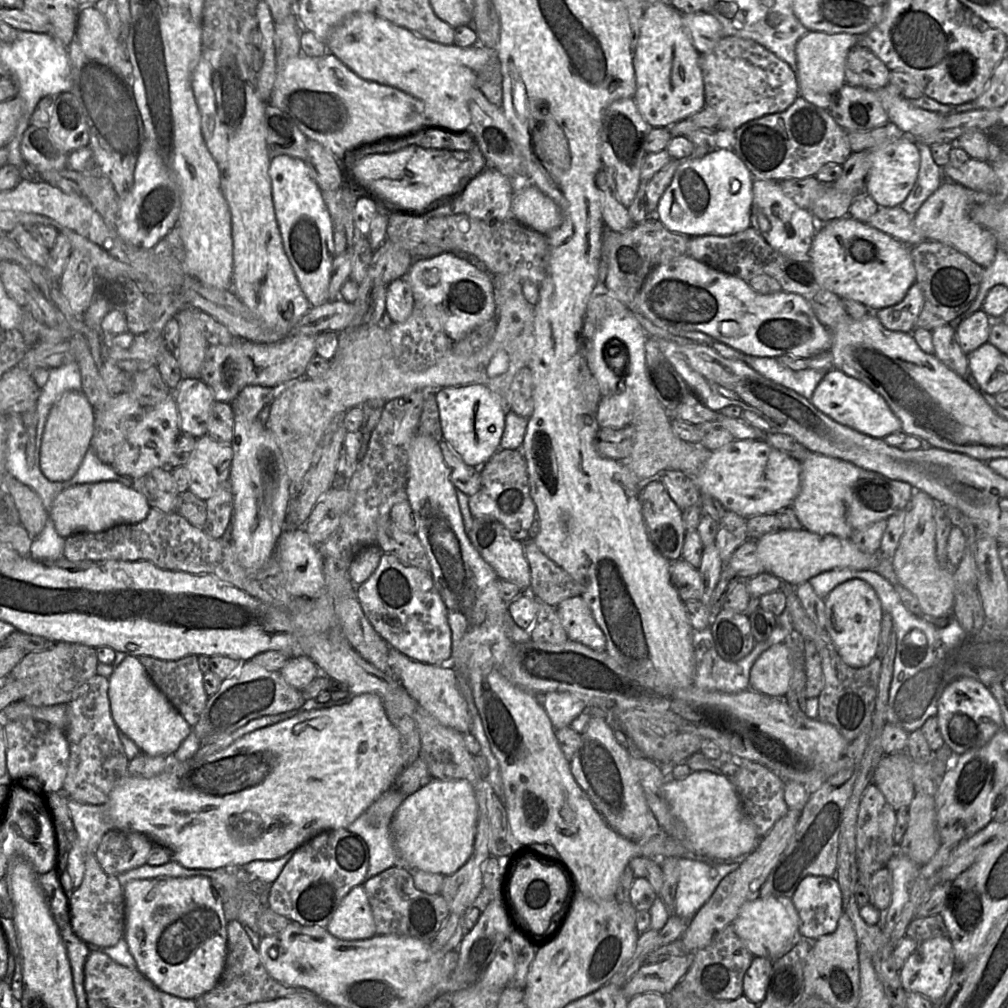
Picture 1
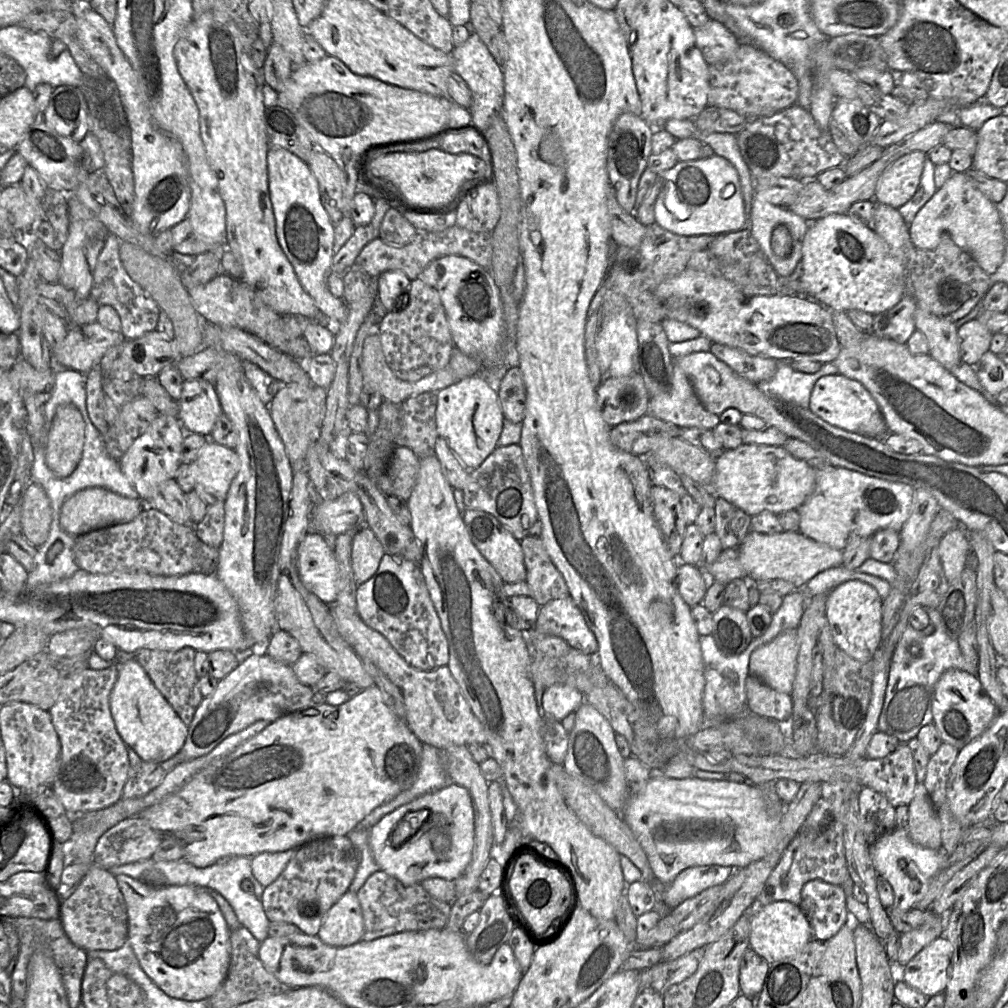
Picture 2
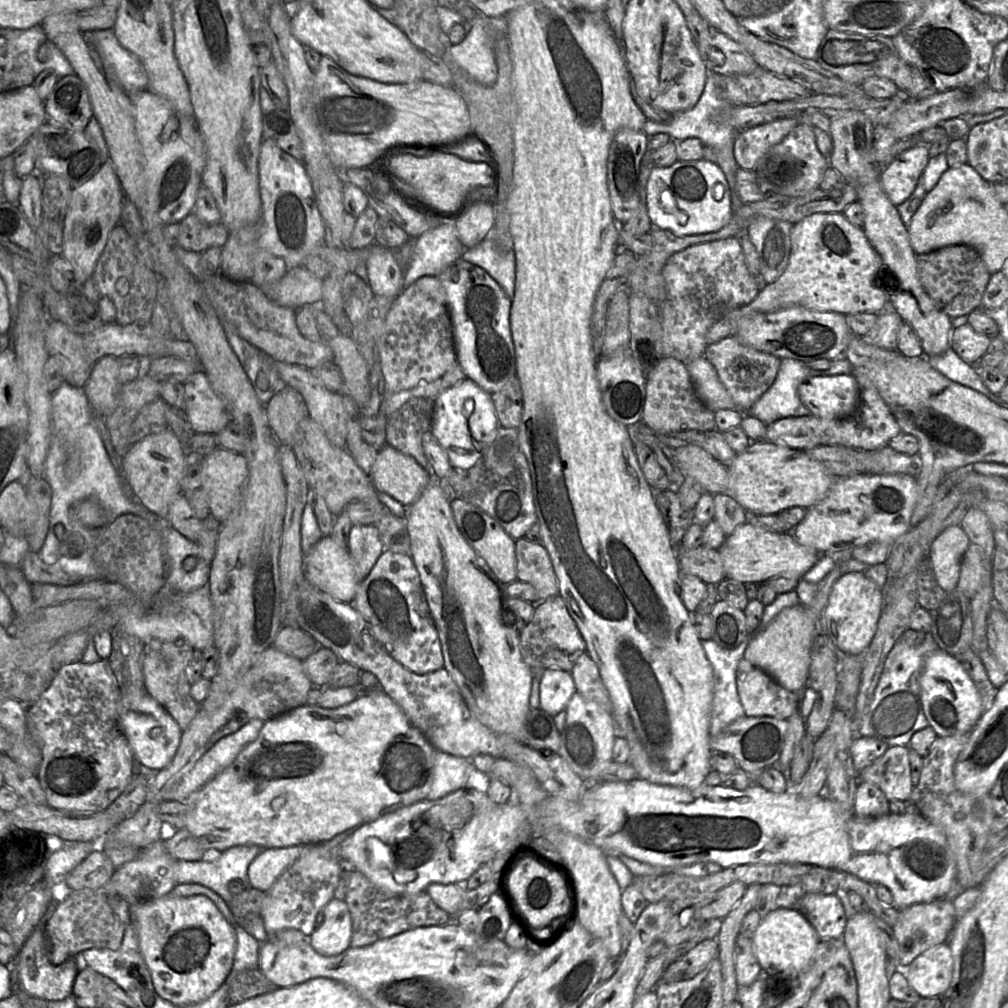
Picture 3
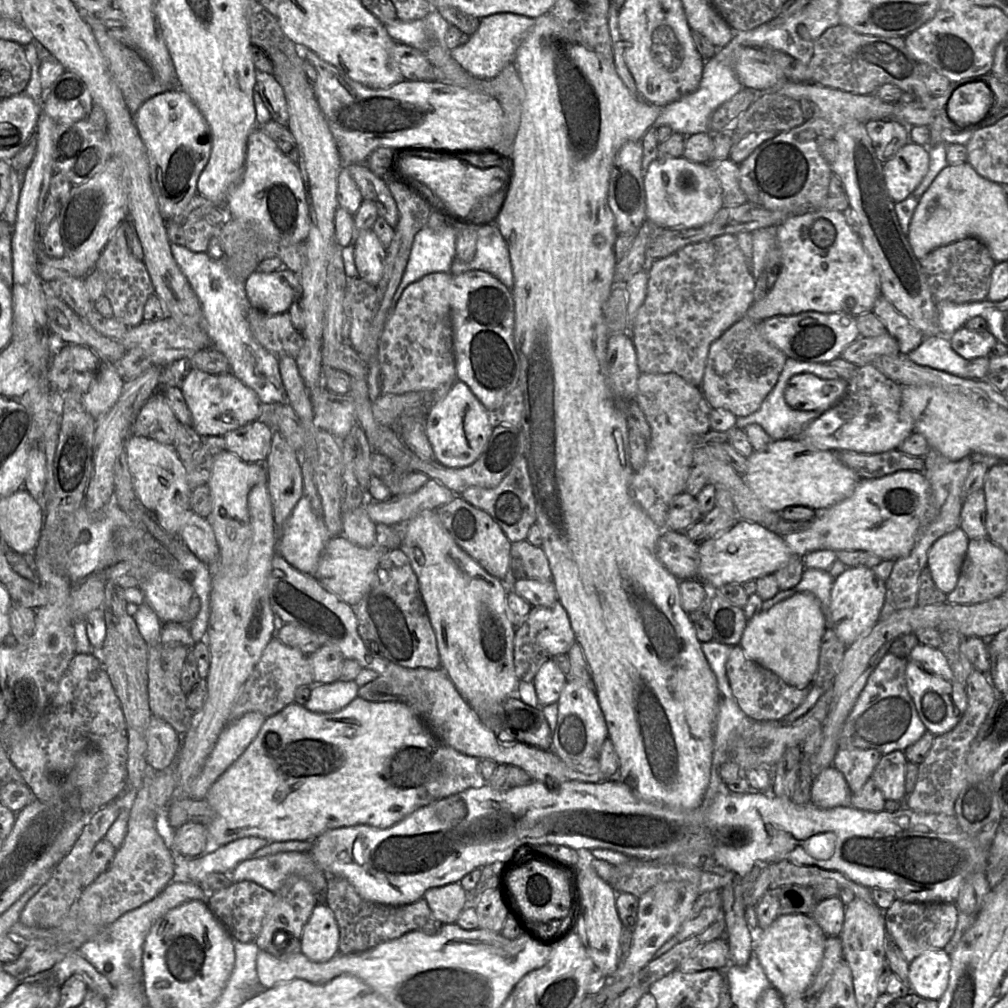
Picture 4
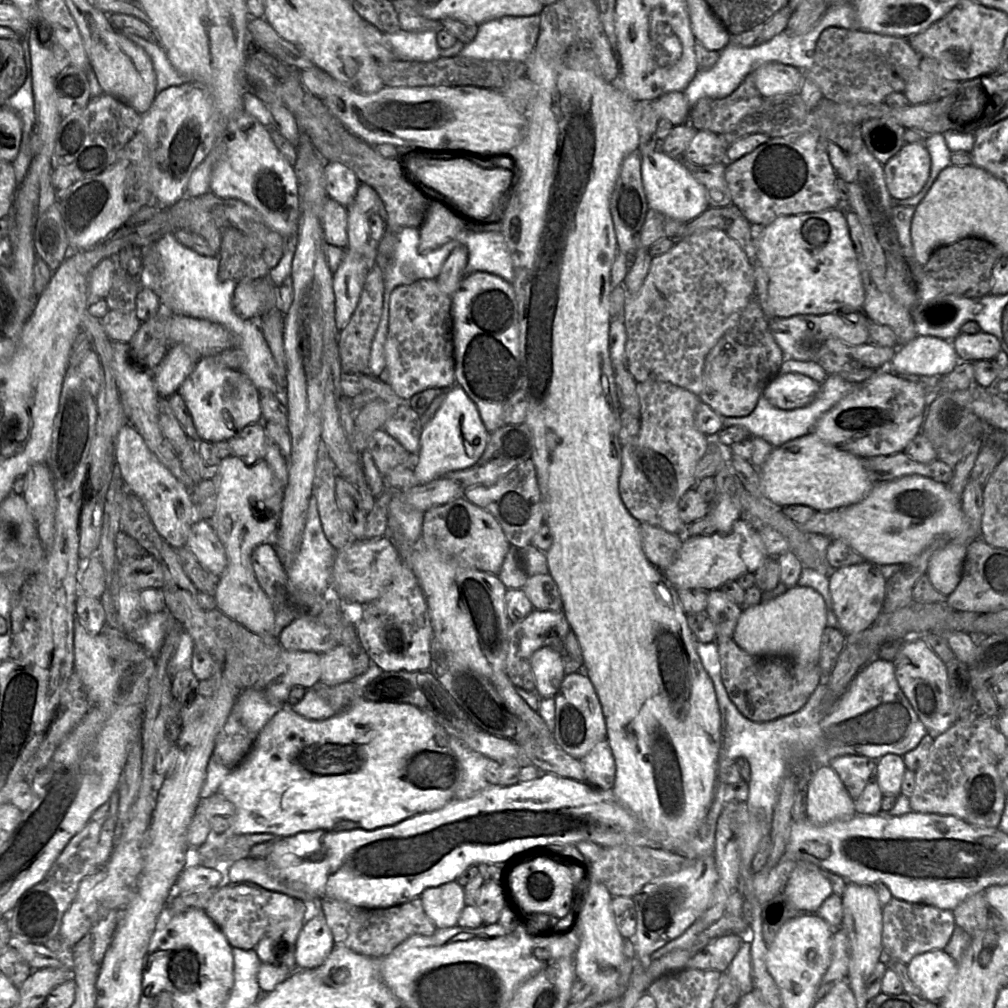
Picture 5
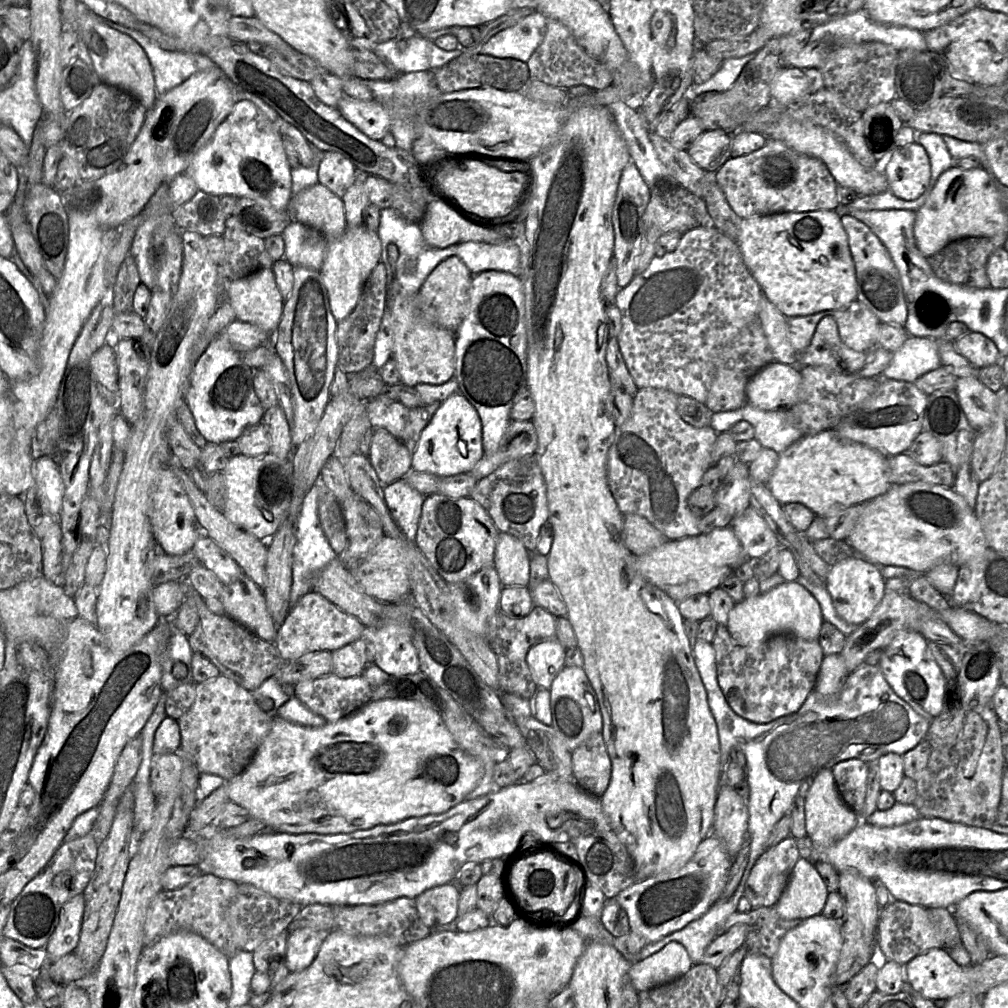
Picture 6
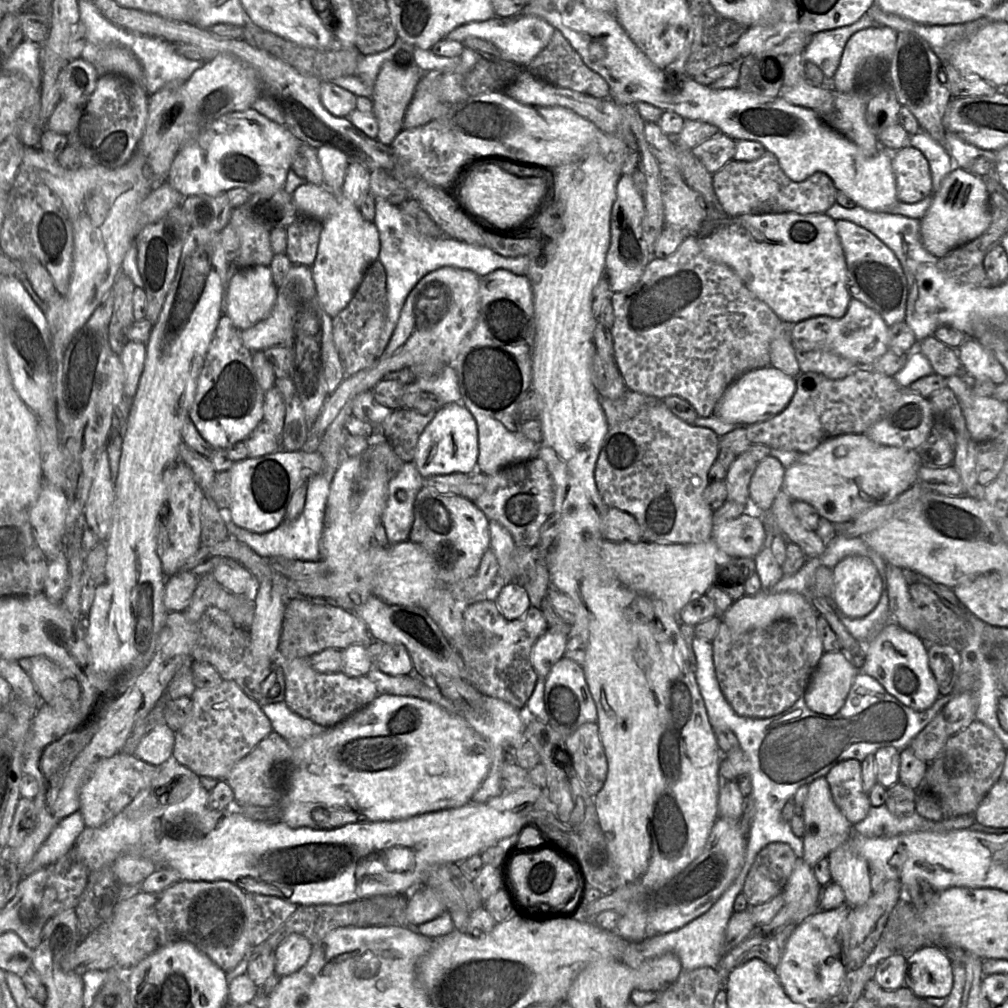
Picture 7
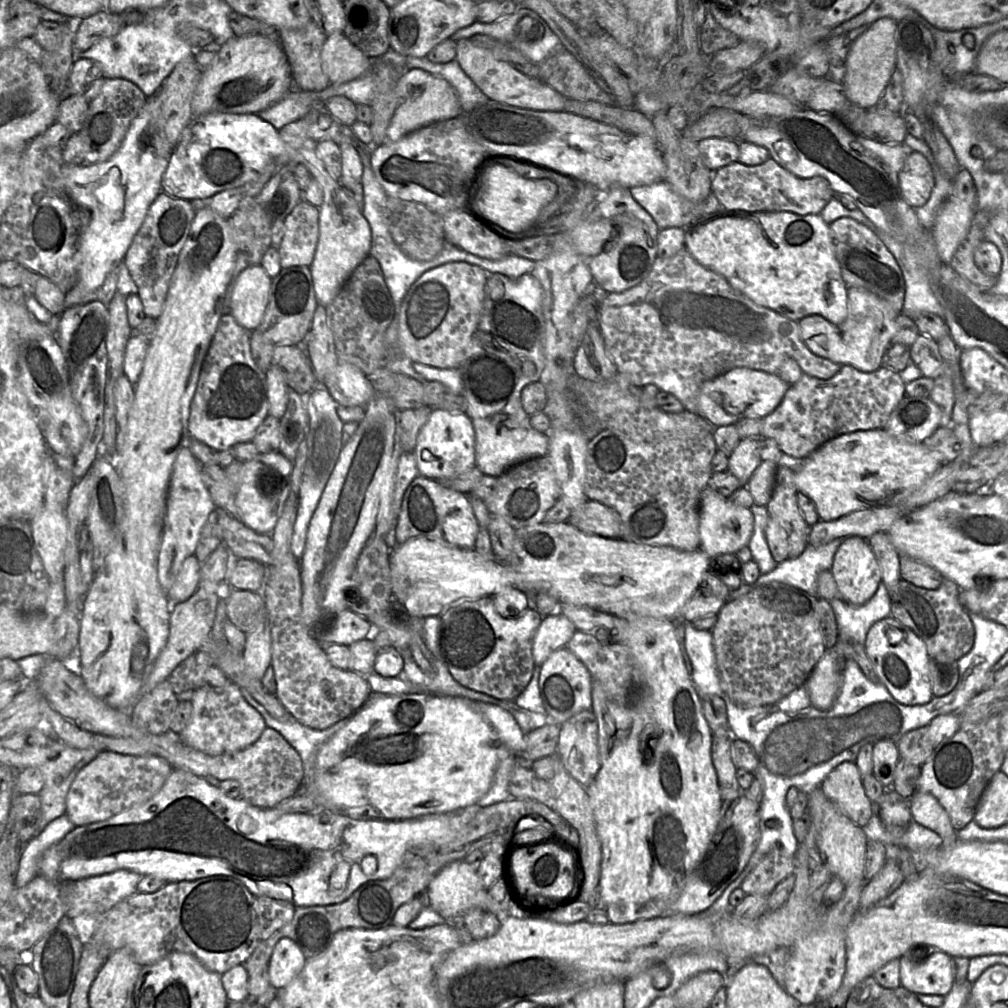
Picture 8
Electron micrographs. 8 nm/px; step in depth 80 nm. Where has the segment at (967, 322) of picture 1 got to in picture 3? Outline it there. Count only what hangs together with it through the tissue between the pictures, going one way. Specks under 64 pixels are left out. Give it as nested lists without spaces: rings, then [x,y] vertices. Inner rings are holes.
[[[968,323],[951,332],[951,348],[962,360],[974,366],[988,353],[990,342],[990,336],[977,333]]]

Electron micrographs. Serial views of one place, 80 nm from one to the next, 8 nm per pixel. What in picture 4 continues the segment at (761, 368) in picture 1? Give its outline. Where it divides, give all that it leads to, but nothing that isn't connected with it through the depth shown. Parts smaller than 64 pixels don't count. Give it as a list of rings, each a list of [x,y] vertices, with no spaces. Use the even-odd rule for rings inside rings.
[[[787,358],[773,389],[767,394],[760,407],[750,415],[737,417],[736,428],[744,429],[749,424],[759,424],[772,440],[796,438],[802,430],[823,412],[818,410],[798,410],[791,408],[785,401],[784,392],[789,379],[797,374],[810,373],[822,379],[837,379],[837,372],[827,363],[812,363]]]

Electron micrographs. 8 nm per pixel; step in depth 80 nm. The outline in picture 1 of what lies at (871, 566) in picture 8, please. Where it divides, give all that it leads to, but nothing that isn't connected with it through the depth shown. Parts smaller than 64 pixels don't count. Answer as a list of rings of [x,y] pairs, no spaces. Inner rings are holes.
[[[860,579],[848,580],[837,587],[835,587],[825,599],[825,612],[826,612],[826,630],[842,660],[853,668],[861,668],[867,666],[875,657],[879,657],[879,642],[881,633],[881,622],[883,617],[883,608],[880,599],[871,585]]]

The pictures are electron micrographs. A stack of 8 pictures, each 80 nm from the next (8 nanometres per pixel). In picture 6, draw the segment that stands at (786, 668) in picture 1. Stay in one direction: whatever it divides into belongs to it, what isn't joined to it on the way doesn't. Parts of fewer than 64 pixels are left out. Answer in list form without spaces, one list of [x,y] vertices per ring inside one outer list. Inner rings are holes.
[[[797,581],[787,582],[757,596],[744,598],[729,613],[727,629],[737,643],[755,646],[777,634],[818,640],[824,618],[817,599]]]

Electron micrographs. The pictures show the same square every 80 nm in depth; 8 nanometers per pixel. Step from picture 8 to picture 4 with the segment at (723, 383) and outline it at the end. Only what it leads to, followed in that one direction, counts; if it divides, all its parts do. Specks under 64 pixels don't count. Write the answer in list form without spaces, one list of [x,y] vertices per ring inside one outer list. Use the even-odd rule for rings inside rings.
[[[802,373],[789,379],[784,398],[791,408],[824,412],[844,396],[847,387],[848,383],[840,378],[822,379]]]

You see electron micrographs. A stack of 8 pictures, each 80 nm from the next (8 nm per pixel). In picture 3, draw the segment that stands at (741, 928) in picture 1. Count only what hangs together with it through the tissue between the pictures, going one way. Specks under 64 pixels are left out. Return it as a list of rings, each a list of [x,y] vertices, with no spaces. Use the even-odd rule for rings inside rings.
[[[778,908],[769,913],[761,920],[752,936],[755,955],[767,974],[803,970],[811,960],[819,941],[819,936],[801,911],[787,908]]]

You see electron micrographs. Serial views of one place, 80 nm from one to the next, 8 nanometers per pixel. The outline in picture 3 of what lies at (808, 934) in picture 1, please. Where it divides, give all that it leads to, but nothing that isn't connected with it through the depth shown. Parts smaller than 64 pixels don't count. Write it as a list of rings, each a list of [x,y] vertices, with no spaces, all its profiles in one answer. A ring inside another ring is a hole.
[[[835,893],[806,894],[802,900],[801,913],[812,925],[820,940],[841,939],[848,918],[841,900]]]

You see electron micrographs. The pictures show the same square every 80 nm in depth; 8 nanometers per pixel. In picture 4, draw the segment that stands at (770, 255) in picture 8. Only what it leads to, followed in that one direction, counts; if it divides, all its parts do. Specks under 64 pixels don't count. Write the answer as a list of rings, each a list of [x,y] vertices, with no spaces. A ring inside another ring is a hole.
[[[823,210],[790,217],[777,226],[777,242],[781,255],[779,275],[766,296],[751,304],[745,313],[746,318],[762,321],[779,315],[789,316],[808,311],[846,313],[857,317],[872,312],[881,296],[878,278],[859,235],[849,227],[842,212]]]

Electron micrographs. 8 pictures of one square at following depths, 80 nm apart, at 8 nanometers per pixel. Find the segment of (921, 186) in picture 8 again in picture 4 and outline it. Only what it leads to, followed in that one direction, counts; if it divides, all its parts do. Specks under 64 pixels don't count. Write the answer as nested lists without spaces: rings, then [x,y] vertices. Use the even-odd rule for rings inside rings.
[[[909,142],[883,165],[886,188],[895,203],[904,201],[917,189],[929,164],[928,148]]]

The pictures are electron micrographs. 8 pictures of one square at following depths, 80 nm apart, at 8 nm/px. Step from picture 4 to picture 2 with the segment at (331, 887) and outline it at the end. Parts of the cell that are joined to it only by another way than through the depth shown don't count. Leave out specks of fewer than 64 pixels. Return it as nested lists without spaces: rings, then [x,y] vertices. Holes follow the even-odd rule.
[[[381,870],[369,876],[357,891],[357,897],[364,922],[362,940],[373,940],[403,931],[444,929],[451,913],[451,903],[434,898],[420,884],[405,884]]]

